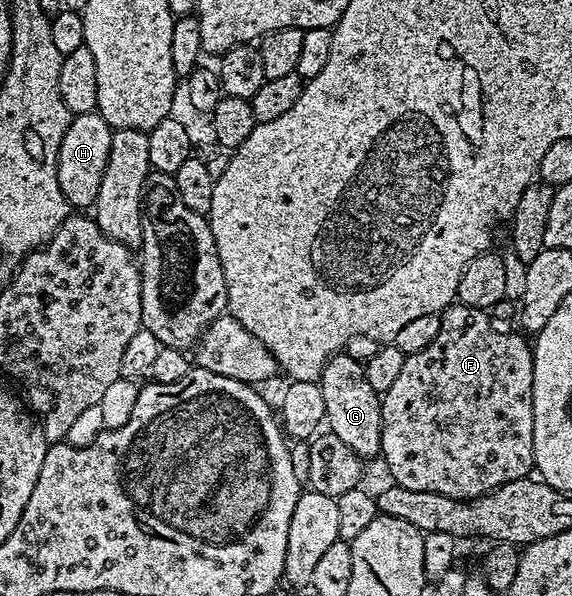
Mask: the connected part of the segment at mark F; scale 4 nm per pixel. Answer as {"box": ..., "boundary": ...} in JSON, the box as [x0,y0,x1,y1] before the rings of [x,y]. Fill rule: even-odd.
{"box":[381,303,534,501],"boundary":[[[455,303],[441,314],[439,334],[432,343],[424,347],[422,351],[407,356],[404,367],[400,367],[400,375],[396,383],[388,387],[386,393],[381,394],[382,403],[382,452],[381,460],[386,460],[390,468],[393,484],[400,487],[408,487],[412,491],[432,491],[436,495],[448,495],[457,501],[470,501],[473,497],[482,497],[485,493],[491,493],[496,487],[500,487],[509,481],[515,481],[521,477],[531,476],[534,469],[534,412],[532,411],[532,367],[534,366],[534,350],[531,342],[521,332],[501,333],[490,322],[491,314],[481,309],[473,309],[461,303]]]}

